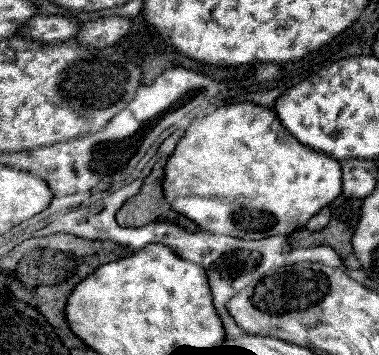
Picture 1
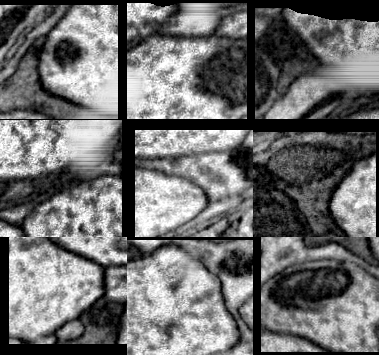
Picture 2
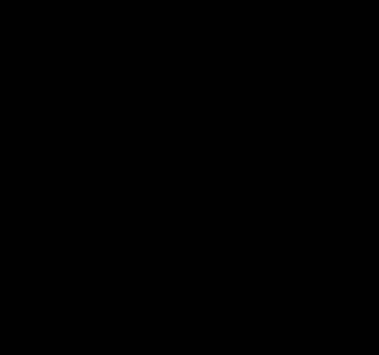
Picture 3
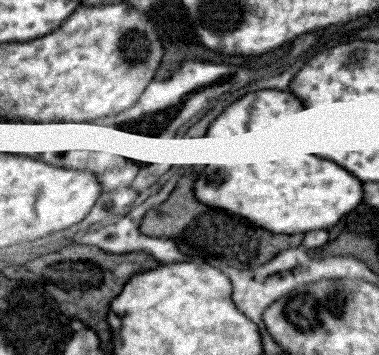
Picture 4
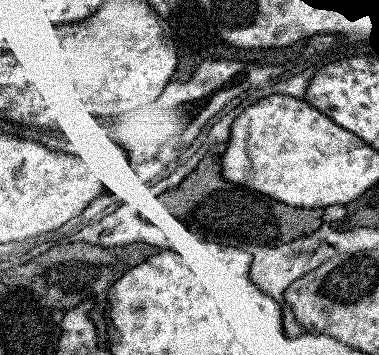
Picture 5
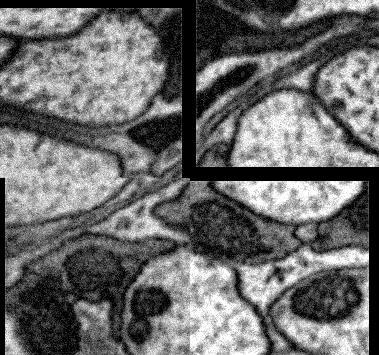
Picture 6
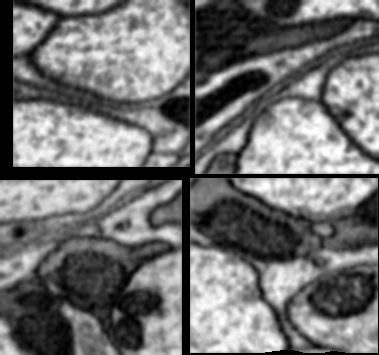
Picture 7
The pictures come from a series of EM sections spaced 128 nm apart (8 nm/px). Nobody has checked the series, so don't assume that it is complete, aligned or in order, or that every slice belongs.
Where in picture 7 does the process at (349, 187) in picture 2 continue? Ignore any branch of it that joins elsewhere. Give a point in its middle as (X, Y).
(214, 326)

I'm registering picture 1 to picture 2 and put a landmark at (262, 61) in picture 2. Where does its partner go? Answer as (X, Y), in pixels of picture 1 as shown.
(134, 54)

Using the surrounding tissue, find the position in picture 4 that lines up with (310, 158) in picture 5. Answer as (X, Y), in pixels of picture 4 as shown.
(297, 185)

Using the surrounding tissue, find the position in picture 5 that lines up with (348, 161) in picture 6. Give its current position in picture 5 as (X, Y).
(358, 161)

